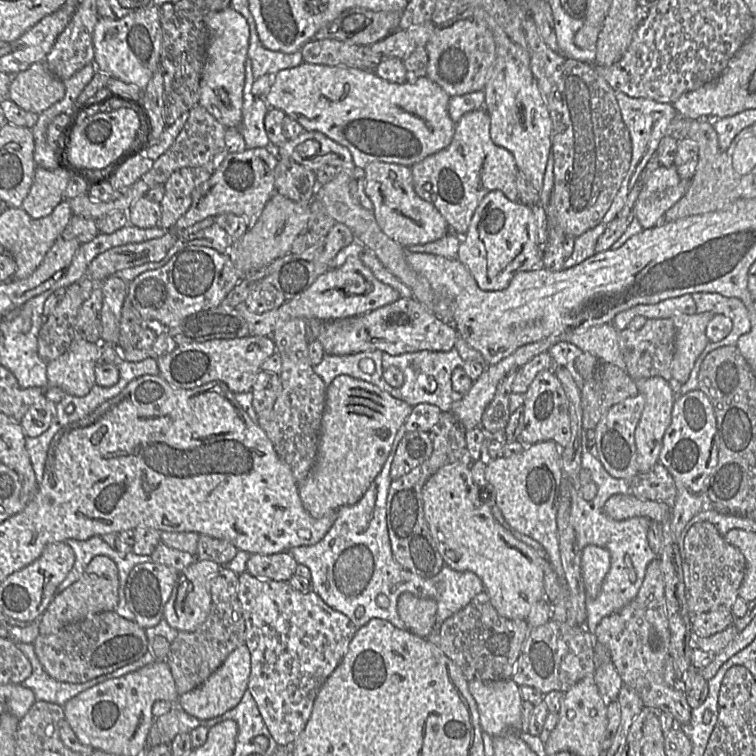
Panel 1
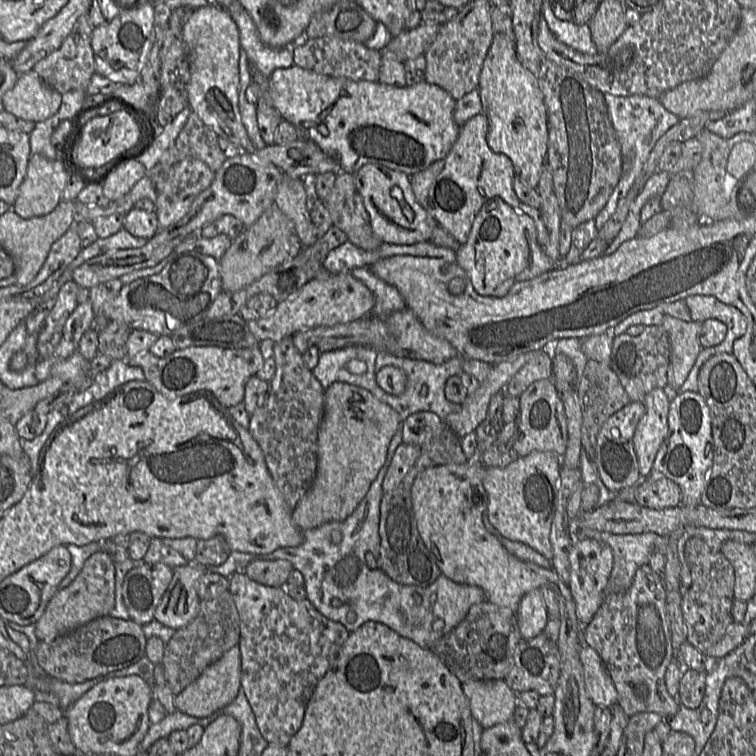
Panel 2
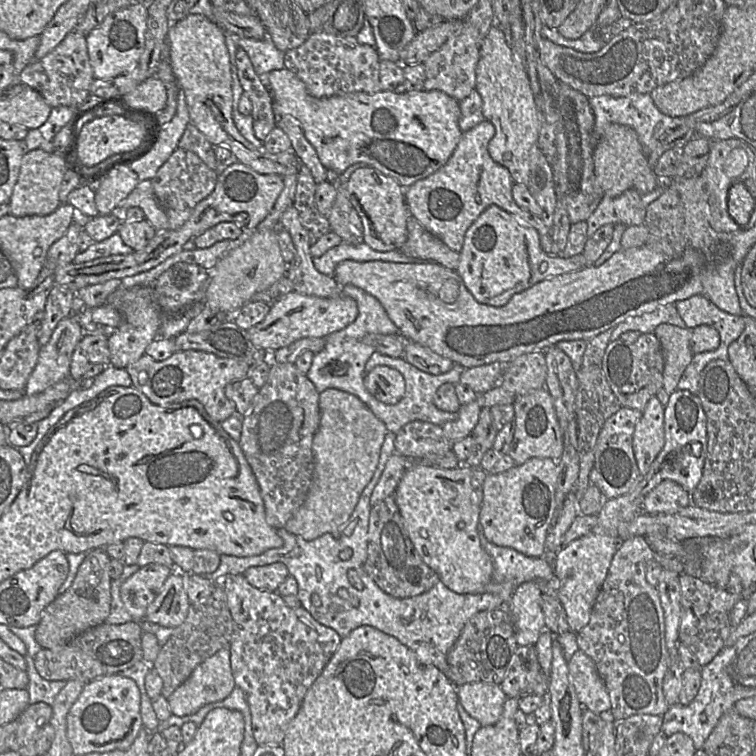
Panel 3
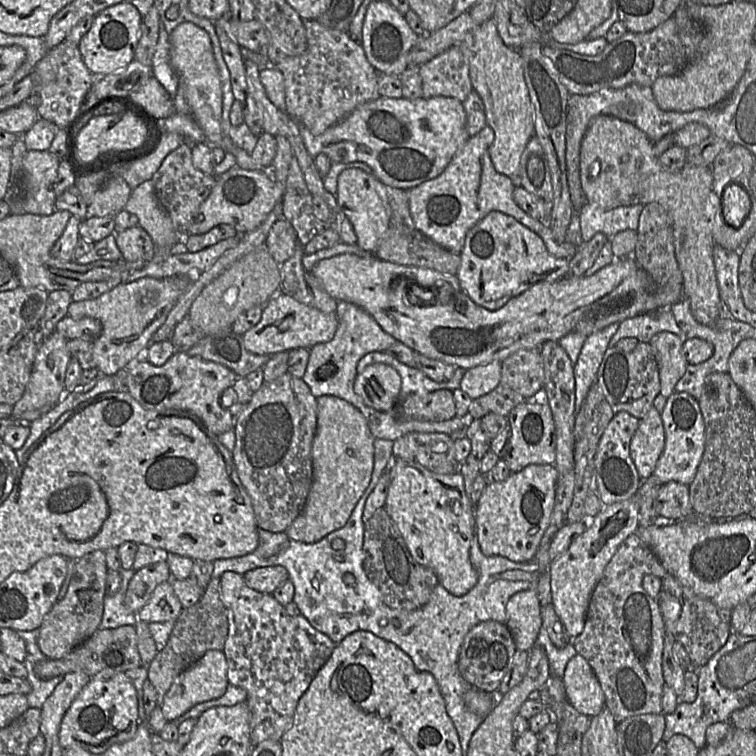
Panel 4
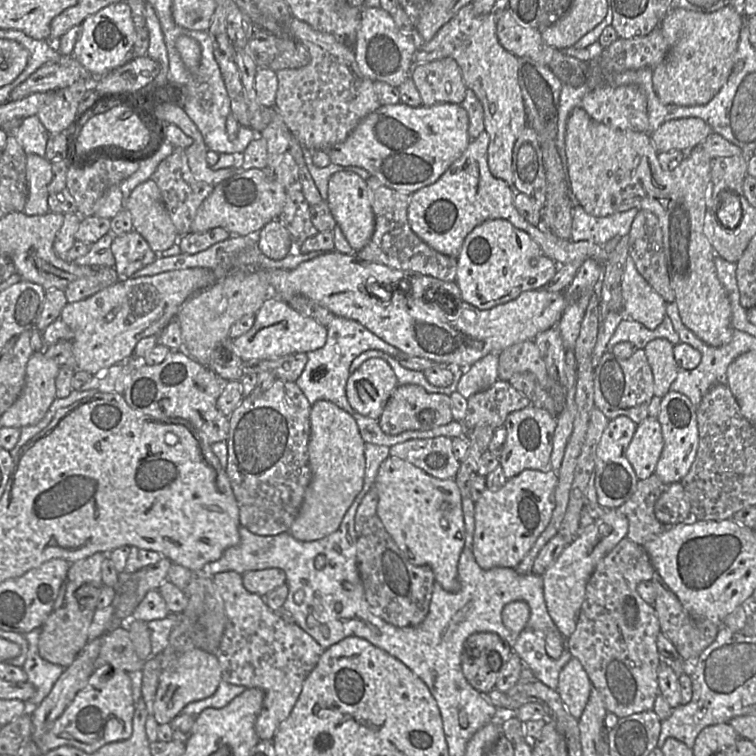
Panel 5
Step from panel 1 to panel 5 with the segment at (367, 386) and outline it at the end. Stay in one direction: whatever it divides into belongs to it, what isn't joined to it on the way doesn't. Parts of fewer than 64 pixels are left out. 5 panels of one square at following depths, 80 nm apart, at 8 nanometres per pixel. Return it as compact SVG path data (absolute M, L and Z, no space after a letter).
M318 400L312 405L308 444L311 480L288 531L296 540L319 540L339 529L347 510L364 486L365 445L351 414L326 400Z

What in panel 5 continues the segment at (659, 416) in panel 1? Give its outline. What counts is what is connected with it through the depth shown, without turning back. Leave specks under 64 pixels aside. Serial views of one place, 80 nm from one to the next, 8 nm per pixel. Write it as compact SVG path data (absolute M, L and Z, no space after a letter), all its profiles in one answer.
M647 416L637 425L626 450L626 458L638 480L645 480L655 472L662 449L661 425L656 417Z

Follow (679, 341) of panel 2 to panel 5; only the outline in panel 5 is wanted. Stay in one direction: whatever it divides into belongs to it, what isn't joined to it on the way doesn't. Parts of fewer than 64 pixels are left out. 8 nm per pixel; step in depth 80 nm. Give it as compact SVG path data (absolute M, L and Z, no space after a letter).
M664 338L650 341L644 348L654 379L654 396L664 397L679 373L673 355L674 345Z

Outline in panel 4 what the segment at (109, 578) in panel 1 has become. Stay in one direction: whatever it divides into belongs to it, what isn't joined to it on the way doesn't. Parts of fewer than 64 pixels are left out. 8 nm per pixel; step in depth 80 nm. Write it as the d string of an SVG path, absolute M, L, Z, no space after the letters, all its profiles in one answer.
M97 550L75 561L74 572L63 599L57 600L39 628L38 647L48 659L61 659L99 628L107 579L105 552Z

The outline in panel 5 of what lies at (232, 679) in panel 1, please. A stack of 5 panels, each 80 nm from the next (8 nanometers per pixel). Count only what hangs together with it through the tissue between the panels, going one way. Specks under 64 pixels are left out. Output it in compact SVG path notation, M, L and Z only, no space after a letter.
M200 649L182 653L161 673L151 715L159 725L170 723L190 703L212 696L222 681L222 671L217 656Z

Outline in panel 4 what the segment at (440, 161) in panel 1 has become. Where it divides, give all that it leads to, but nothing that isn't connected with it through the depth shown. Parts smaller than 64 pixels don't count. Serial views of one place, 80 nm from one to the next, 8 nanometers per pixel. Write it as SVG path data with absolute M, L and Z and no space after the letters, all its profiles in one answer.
M486 125L476 135L467 139L440 175L408 190L409 209L416 227L443 248L452 253L460 254L467 232L489 212L499 211L512 216L537 234L552 256L570 260L577 253L579 247L567 241L558 242L545 222L532 218L515 203L514 184L509 177L496 171L490 159L489 148L493 141L494 131L489 125Z

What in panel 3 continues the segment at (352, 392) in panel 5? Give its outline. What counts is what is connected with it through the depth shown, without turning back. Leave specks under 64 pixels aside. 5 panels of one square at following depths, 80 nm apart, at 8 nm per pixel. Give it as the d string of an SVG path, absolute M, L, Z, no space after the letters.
M377 366L364 377L364 387L378 401L394 405L405 393L405 380L396 369Z

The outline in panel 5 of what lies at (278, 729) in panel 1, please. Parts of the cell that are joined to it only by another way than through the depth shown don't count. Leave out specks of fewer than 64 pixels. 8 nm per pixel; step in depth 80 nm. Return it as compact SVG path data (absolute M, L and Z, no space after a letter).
M224 571L211 575L211 579L226 613L225 632L215 654L222 679L233 685L264 691L255 730L259 741L272 741L280 724L293 710L305 679L326 649L297 624L285 623L278 611L267 606L264 597L250 593L243 585L241 574Z

